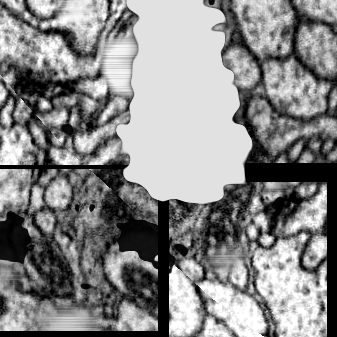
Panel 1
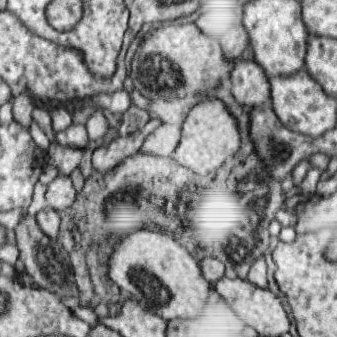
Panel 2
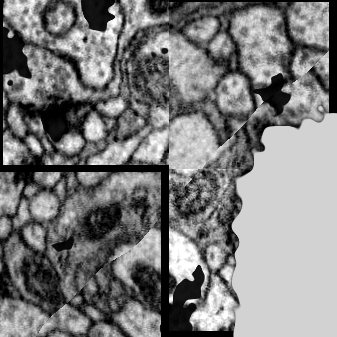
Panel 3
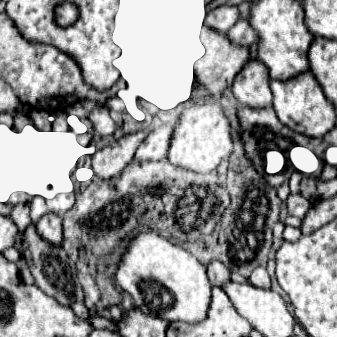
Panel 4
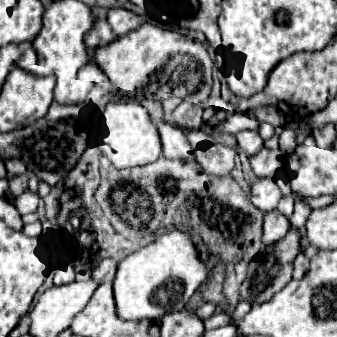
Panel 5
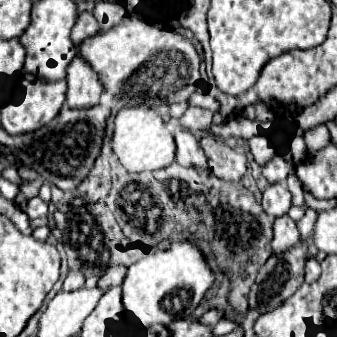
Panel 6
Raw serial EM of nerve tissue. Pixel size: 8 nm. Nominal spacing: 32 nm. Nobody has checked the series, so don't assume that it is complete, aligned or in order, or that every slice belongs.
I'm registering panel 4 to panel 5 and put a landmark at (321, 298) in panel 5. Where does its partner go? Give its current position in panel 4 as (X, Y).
(4, 302)

